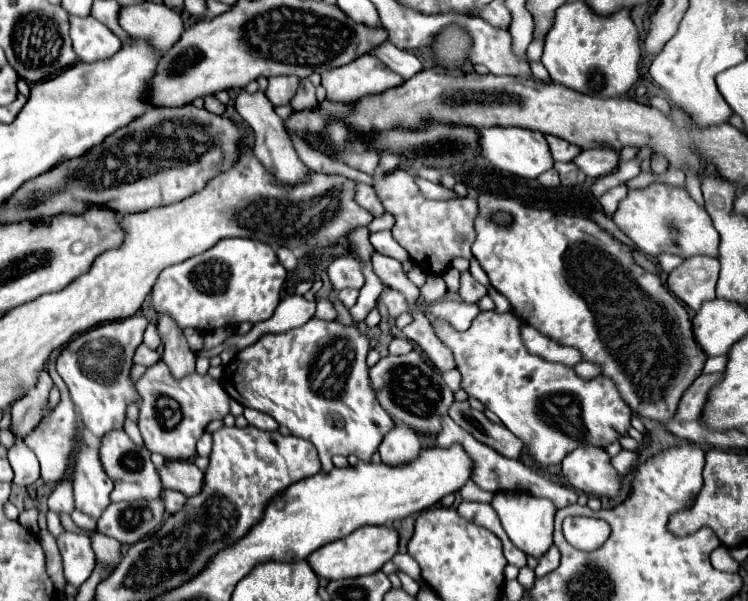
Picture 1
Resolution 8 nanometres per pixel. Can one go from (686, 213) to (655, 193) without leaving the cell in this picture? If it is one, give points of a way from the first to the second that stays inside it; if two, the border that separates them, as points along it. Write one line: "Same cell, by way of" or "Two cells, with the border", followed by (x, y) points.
Same cell, by way of (667, 208)

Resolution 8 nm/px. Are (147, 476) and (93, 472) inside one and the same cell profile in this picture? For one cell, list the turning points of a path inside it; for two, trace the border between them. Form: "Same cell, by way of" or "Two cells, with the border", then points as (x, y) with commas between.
Two cells, with the border (97, 445), (99, 447), (100, 462), (102, 463), (102, 466), (104, 467), (106, 474), (108, 474), (110, 480), (112, 480), (113, 482)

